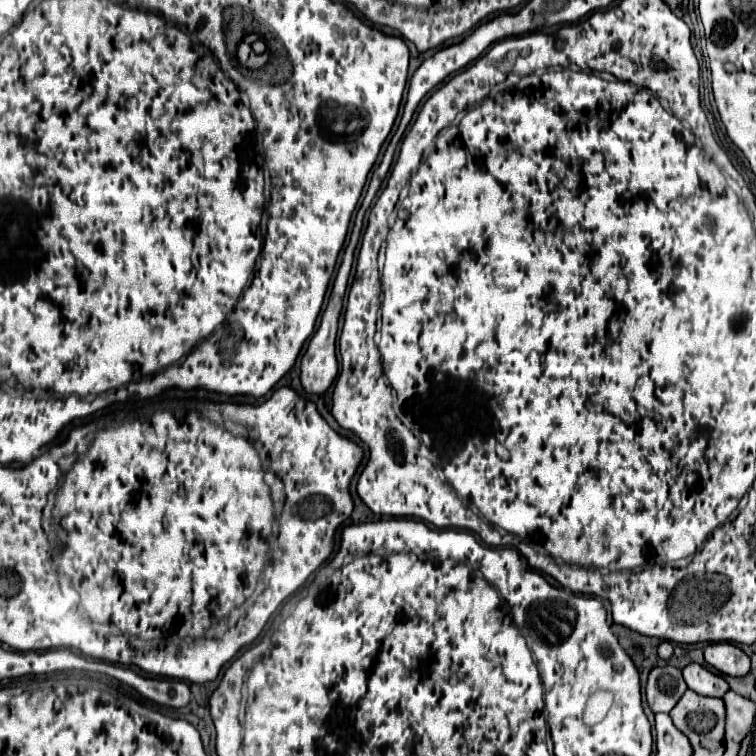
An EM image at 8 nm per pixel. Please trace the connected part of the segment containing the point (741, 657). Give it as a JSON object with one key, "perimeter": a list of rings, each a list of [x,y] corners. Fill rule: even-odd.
{"perimeter":[[[710,643],[704,649],[704,659],[716,671],[730,677],[744,677],[750,671],[750,657],[732,643]]]}

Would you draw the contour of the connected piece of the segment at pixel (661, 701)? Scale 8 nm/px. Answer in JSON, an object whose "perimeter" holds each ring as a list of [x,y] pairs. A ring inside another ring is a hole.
{"perimeter":[[[654,667],[646,683],[646,699],[654,713],[670,713],[686,691],[682,671],[676,667]]]}

